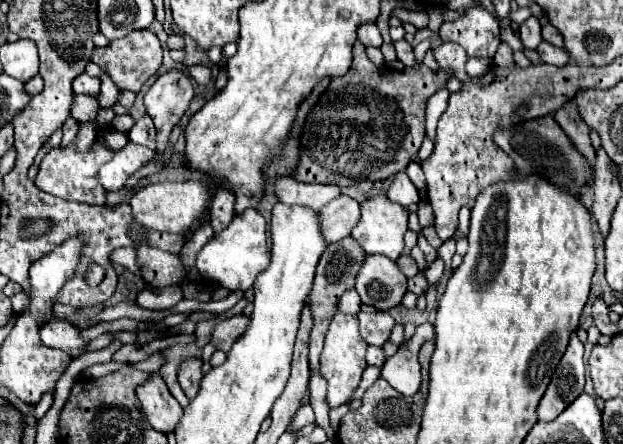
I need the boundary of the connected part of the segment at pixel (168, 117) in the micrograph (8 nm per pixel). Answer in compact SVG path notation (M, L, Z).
M167 72L163 76L159 76L155 80L155 84L149 88L149 92L145 94L145 108L147 108L147 114L153 118L155 122L155 128L157 128L157 150L155 150L155 156L147 162L147 164L155 164L159 168L167 168L171 166L171 162L177 158L177 152L175 148L169 144L169 136L171 136L171 130L173 126L181 120L181 116L187 112L191 100L193 100L195 92L193 92L193 82L191 78L187 78L183 72Z

